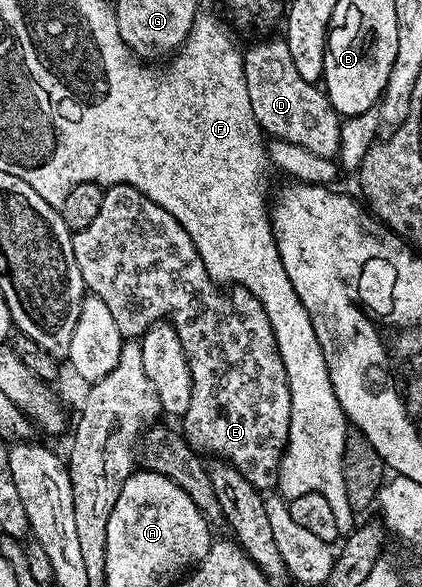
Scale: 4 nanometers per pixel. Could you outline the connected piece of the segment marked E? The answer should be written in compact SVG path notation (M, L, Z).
M133 186L107 187L102 196L102 208L98 212L98 217L88 227L75 231L72 235L72 243L74 244L74 260L78 260L78 268L82 272L82 280L87 293L93 298L102 300L102 304L106 304L106 308L110 308L110 312L114 315L114 324L118 324L125 339L139 339L154 323L163 322L165 319L171 322L173 328L176 329L178 340L182 340L182 348L186 352L186 360L190 364L190 376L192 377L190 408L186 408L186 412L182 416L182 422L184 422L182 433L188 439L188 443L192 445L193 450L203 452L205 455L213 454L211 456L213 459L227 462L229 466L242 472L242 476L246 476L246 480L250 480L250 484L254 484L256 490L271 491L279 483L280 458L284 455L284 447L288 444L288 433L292 423L292 393L288 387L286 368L280 359L280 353L276 347L276 337L264 311L264 305L249 290L243 288L233 289L232 295L219 294L216 291L219 290L217 283L213 282L211 276L206 272L186 228L182 228L178 224L178 220L174 220L174 216L170 216L170 212L166 212L158 204L154 204L154 200L150 200Z

